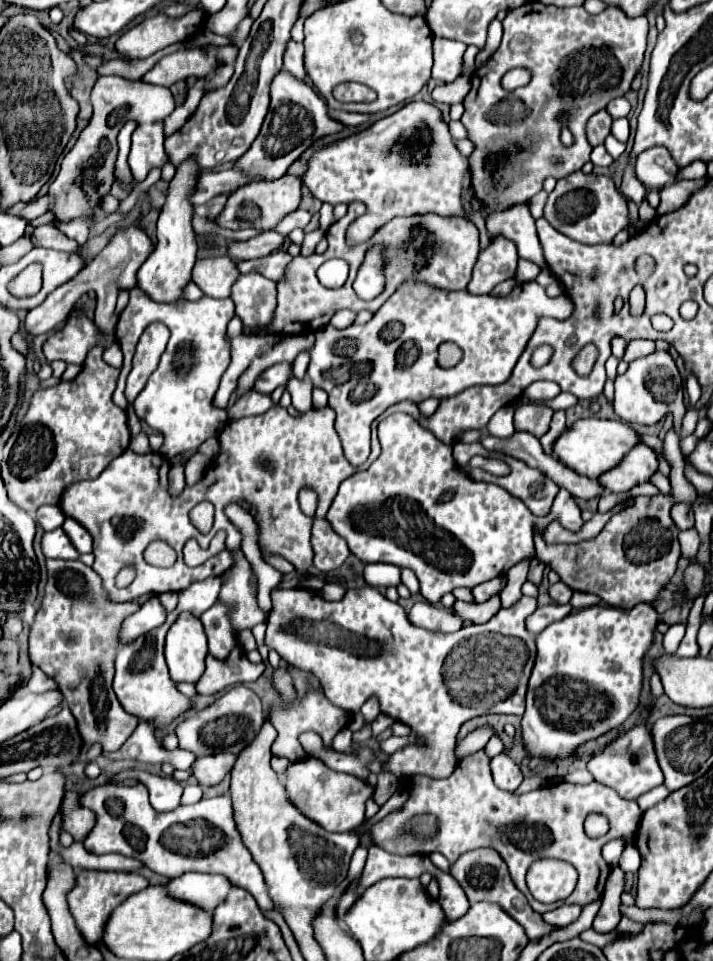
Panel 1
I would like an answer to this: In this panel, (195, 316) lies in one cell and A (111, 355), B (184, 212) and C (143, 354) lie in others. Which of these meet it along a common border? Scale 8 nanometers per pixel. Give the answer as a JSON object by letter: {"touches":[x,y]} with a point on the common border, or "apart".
{"A":{"touches":[121,350]},"B":{"touches":[156,300]},"C":{"touches":[157,365]}}

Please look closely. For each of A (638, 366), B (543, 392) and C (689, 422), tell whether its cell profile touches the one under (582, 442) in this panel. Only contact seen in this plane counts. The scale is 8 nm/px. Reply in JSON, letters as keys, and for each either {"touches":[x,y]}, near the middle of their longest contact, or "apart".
{"A":{"touches":[624,421]},"B":"apart","C":"apart"}

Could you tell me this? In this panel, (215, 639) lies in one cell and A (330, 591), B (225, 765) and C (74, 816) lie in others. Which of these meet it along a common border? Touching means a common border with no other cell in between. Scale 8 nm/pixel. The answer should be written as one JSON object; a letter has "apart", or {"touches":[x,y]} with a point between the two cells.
{"A":"apart","B":"apart","C":"apart"}

